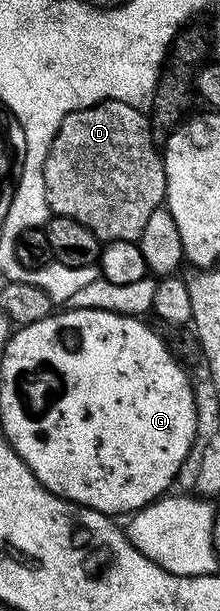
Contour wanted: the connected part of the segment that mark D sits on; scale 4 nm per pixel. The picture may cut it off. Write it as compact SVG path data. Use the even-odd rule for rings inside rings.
M102 101L98 105L84 107L80 111L72 111L72 115L68 115L64 119L64 123L60 123L60 131L56 131L56 139L52 139L52 151L48 151L48 159L44 163L44 191L50 204L51 214L56 217L76 219L76 223L84 223L84 227L88 227L88 231L92 231L103 243L112 241L137 242L138 236L144 231L148 218L152 215L152 211L163 208L166 200L166 163L159 146L158 149L154 146L154 140L156 140L156 134L150 127L149 116L143 110L132 107L128 103Z

